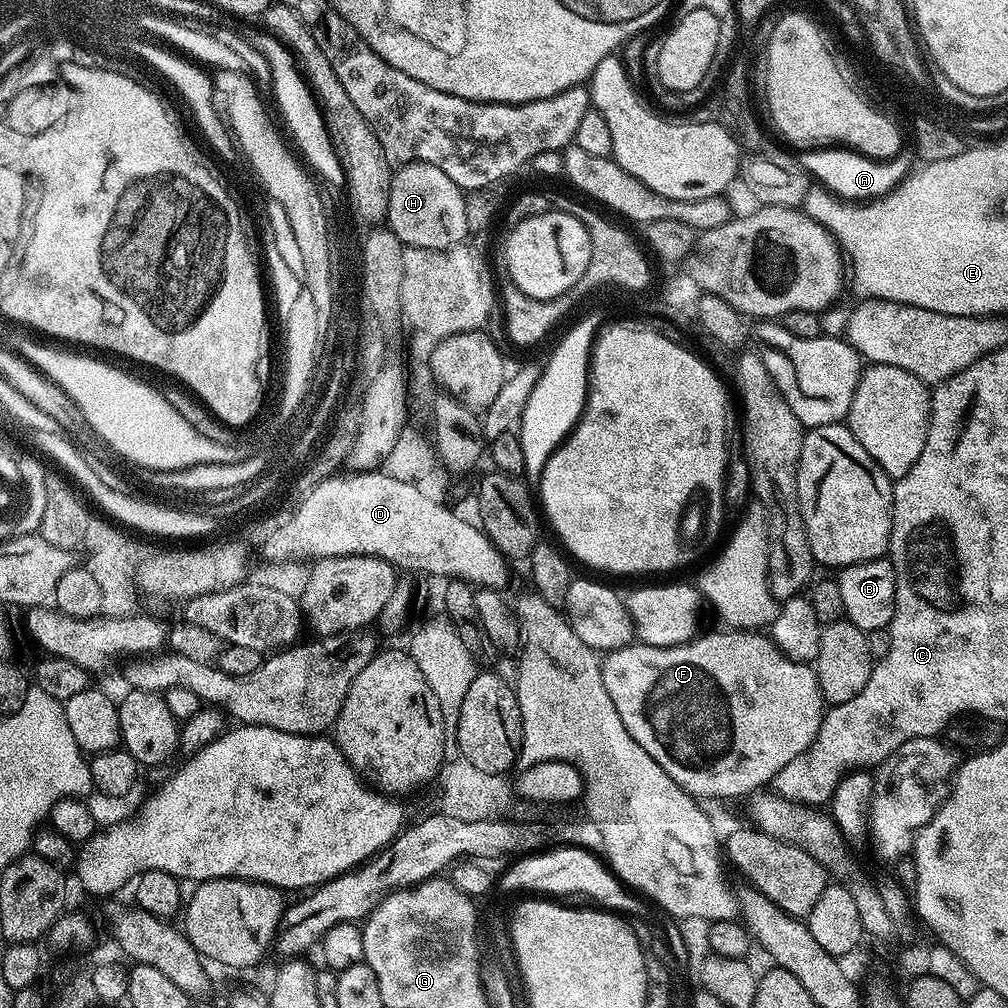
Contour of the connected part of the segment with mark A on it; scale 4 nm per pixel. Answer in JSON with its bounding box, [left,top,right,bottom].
[795,139,910,209]

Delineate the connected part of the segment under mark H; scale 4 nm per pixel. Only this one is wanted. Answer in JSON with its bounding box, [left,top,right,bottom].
[387,164,470,248]

